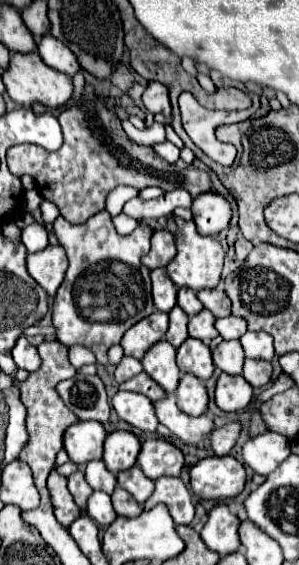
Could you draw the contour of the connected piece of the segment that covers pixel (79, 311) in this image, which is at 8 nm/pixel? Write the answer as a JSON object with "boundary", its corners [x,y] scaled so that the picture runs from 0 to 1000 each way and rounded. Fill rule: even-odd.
{"boundary":[[[351,372],[304,382],[284,396],[231,396],[211,382],[184,389],[184,418],[231,457],[217,496],[177,535],[177,577],[211,612],[291,612],[318,627],[324,644],[365,648],[365,616],[405,605],[418,584],[512,552],[498,474],[472,467],[472,453],[498,446],[505,414],[512,407],[492,396],[465,396],[431,418],[391,414]]]}

